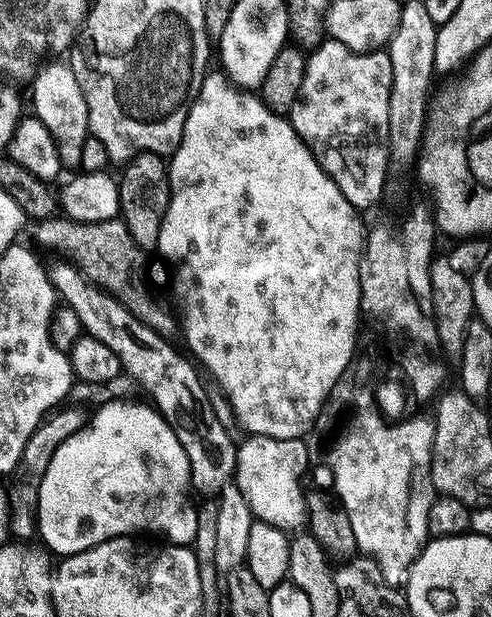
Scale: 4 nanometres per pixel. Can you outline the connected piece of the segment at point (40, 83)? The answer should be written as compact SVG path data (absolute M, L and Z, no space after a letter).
M67 61L50 62L39 68L34 78L32 114L42 121L48 132L52 132L52 140L56 140L62 163L67 167L77 167L84 140L91 137L91 132L88 124L88 104L84 104L84 92L80 92L80 83L77 82L76 74L72 72Z

